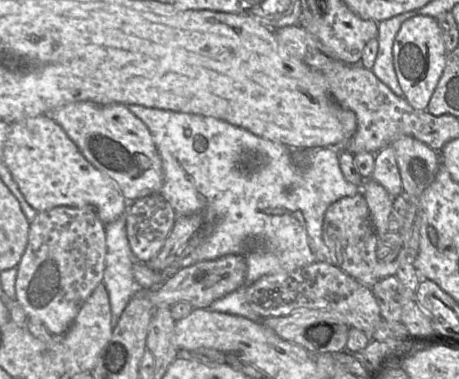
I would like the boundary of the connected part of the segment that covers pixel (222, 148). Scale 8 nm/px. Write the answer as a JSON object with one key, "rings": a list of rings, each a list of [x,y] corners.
{"rings":[[[138,104],[126,106],[146,124],[160,154],[164,182],[159,194],[170,203],[177,217],[194,213],[203,215],[200,229],[188,240],[180,254],[181,266],[217,259],[227,254],[245,256],[247,274],[244,283],[206,309],[262,323],[267,317],[254,313],[246,301],[247,289],[255,281],[264,275],[290,272],[316,262],[330,263],[330,253],[322,238],[324,214],[332,203],[355,196],[361,190],[361,186],[348,182],[343,176],[338,158],[340,151],[335,148],[303,149],[307,150],[310,165],[300,170],[292,163],[292,149],[289,146],[224,120]]]}

